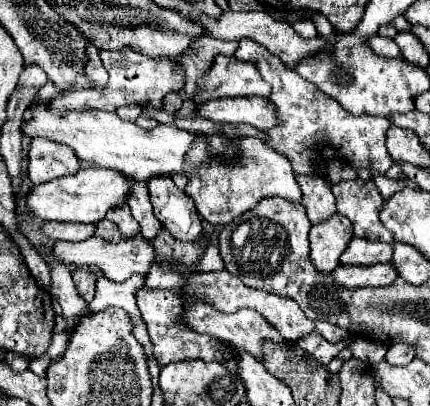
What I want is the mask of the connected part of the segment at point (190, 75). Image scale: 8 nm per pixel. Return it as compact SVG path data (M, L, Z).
M202 37L192 43L192 47L180 57L178 69L184 71L184 93L188 99L192 99L192 93L196 93L196 81L200 75L208 71L208 65L212 65L216 53L224 53L232 57L238 49L238 41L220 41L212 37Z

